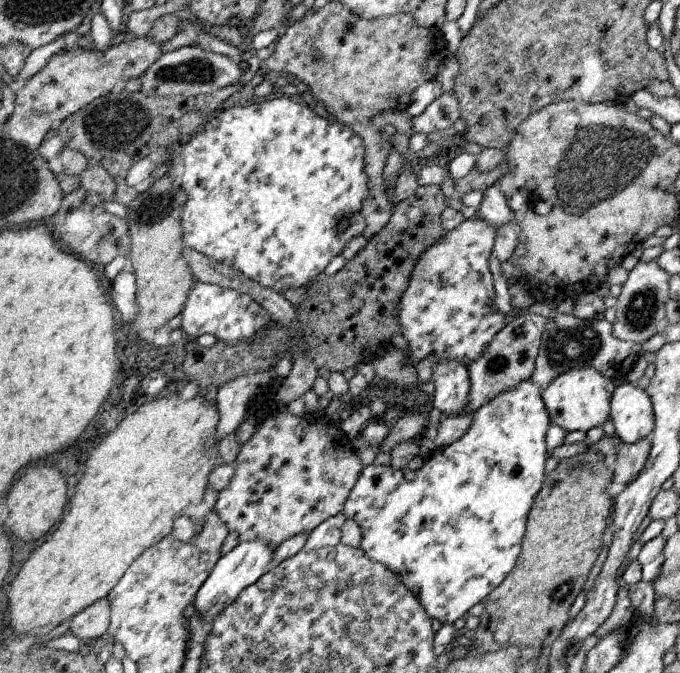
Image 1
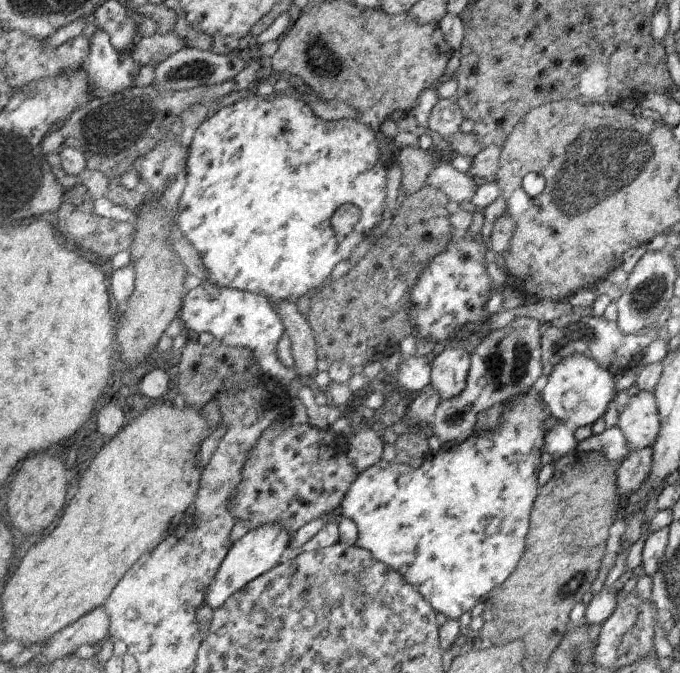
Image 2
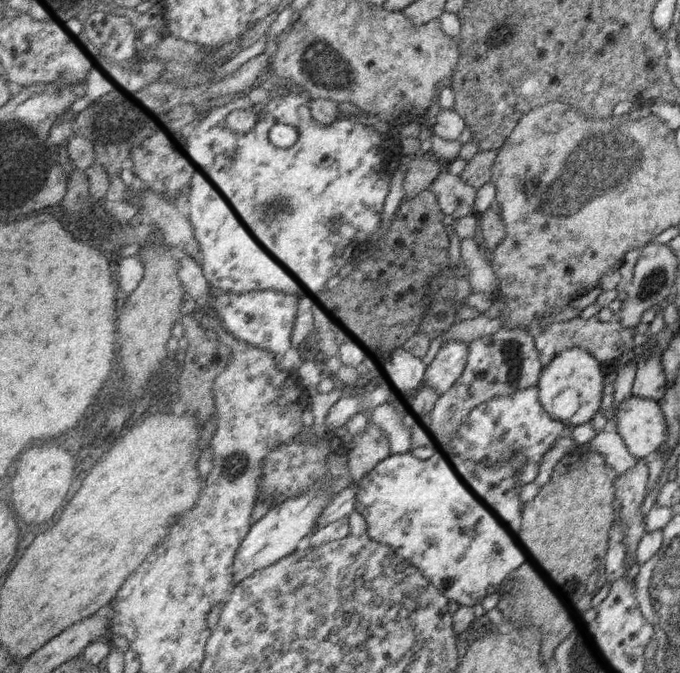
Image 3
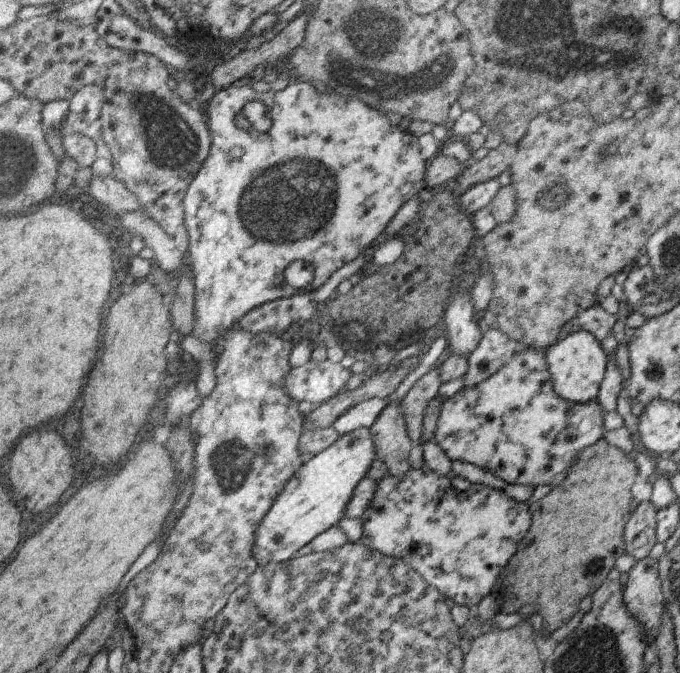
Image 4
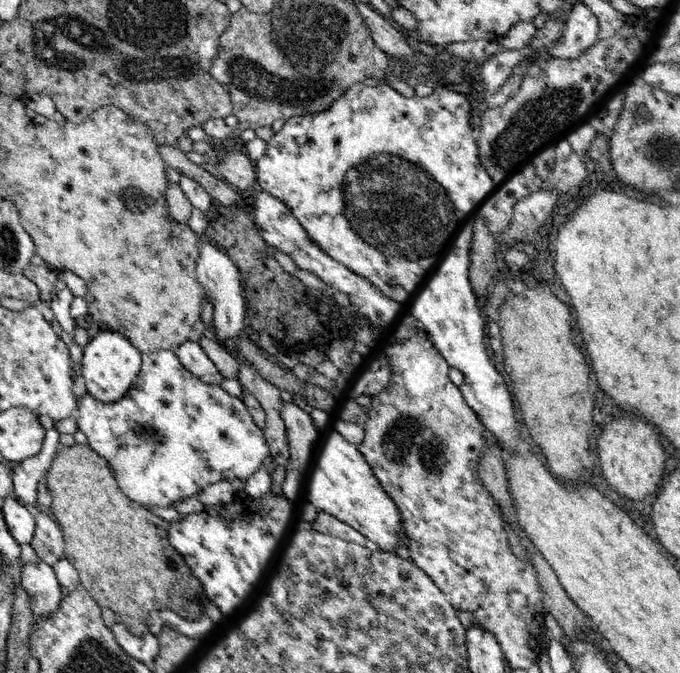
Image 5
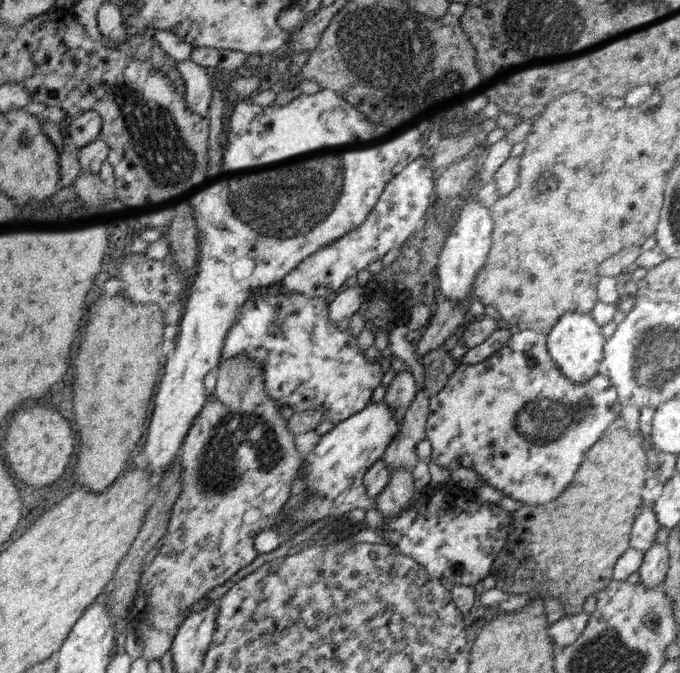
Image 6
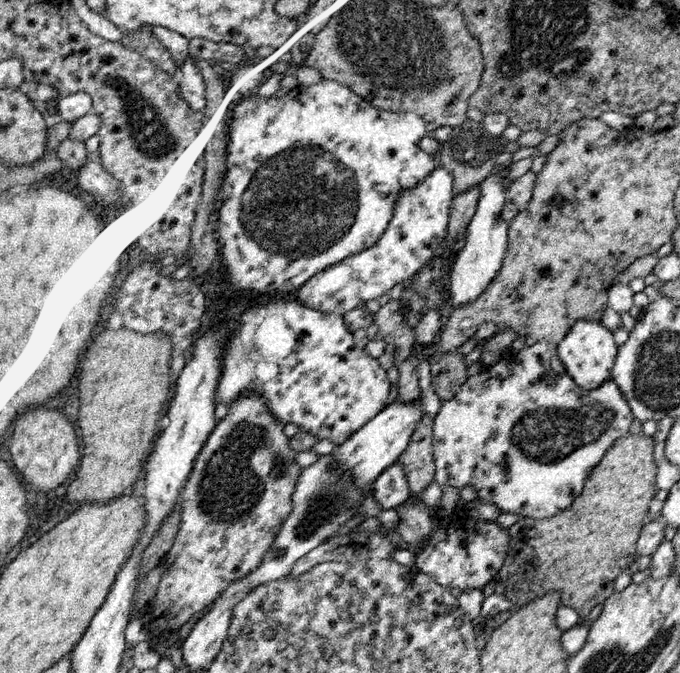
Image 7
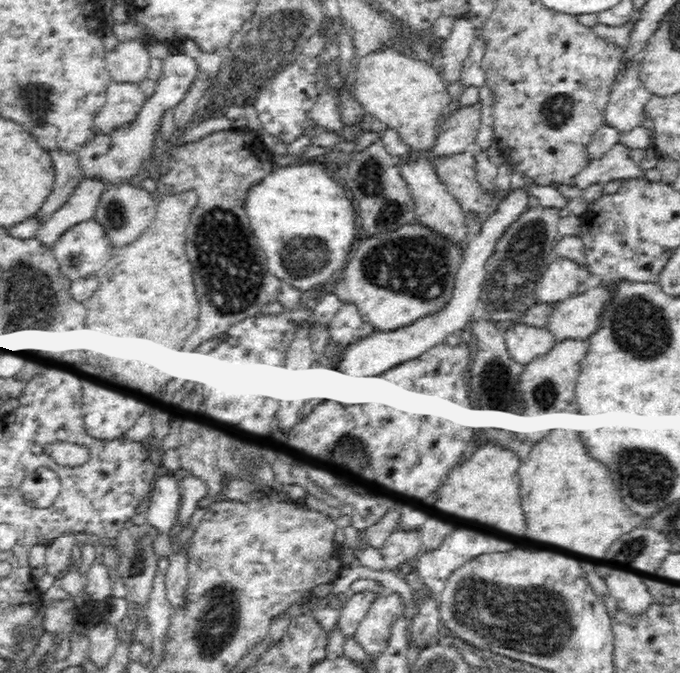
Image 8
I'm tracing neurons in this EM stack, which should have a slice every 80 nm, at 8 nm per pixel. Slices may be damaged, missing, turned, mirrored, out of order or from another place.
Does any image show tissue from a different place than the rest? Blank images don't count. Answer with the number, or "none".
8

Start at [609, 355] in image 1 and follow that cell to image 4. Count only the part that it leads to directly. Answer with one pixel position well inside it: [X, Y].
[596, 321]

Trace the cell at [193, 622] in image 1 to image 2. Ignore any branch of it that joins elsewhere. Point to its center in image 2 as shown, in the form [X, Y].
[260, 550]

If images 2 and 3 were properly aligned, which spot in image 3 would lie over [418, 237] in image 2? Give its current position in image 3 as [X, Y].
[409, 245]

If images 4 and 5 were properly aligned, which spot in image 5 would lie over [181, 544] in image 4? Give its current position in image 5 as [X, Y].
[491, 539]

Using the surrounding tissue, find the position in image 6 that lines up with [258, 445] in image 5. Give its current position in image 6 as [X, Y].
[435, 425]

